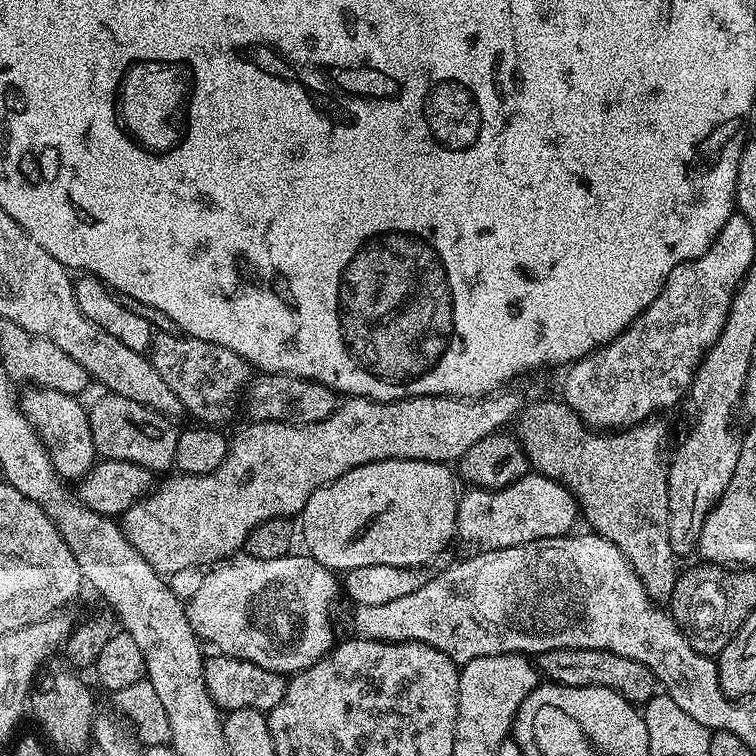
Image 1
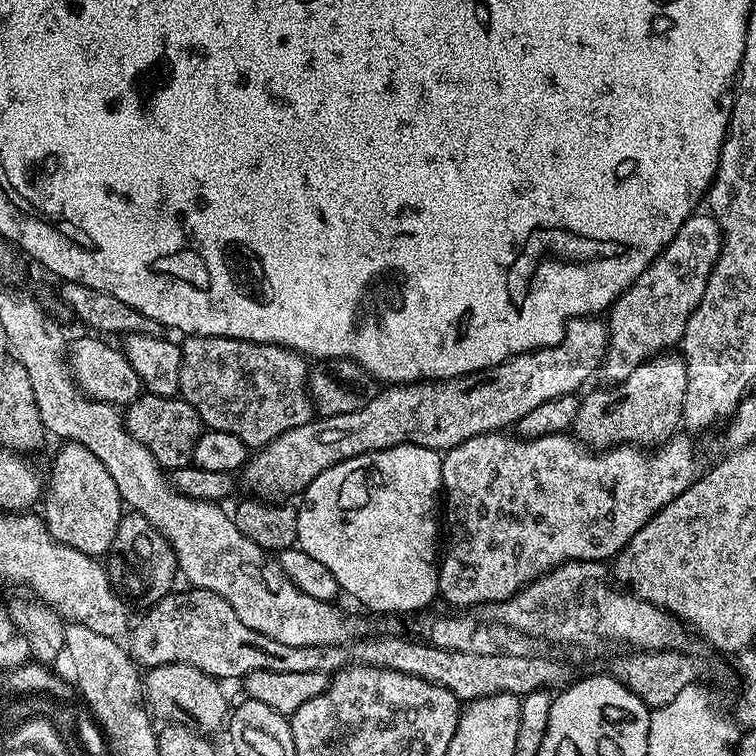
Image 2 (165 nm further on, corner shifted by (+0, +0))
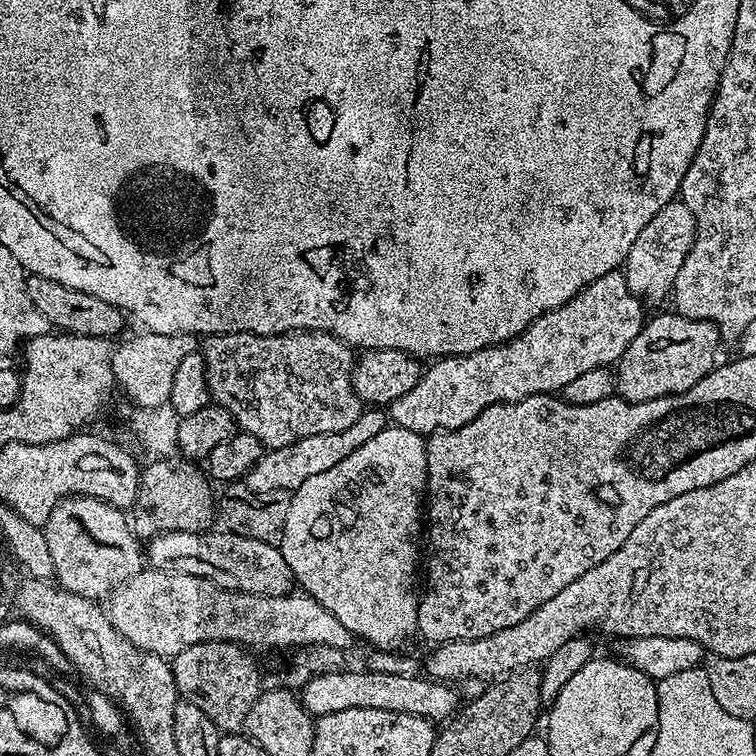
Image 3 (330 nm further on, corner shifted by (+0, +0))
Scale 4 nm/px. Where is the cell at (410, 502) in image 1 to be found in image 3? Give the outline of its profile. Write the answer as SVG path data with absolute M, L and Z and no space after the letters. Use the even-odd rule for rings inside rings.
M389 426L382 430L382 434L374 434L370 442L358 446L350 458L342 458L338 466L326 470L322 474L314 474L314 478L306 478L302 486L298 486L290 498L290 510L286 514L286 526L282 530L278 541L278 547L282 558L286 558L286 566L290 566L293 581L300 584L307 595L312 596L346 630L352 632L353 637L369 640L371 647L376 650L396 650L400 640L416 632L416 619L418 618L418 606L420 605L420 592L418 591L418 572L416 576L416 563L422 560L422 509L426 504L426 489L428 486L428 467L426 466L426 450L428 449L425 437L419 436L414 430Z

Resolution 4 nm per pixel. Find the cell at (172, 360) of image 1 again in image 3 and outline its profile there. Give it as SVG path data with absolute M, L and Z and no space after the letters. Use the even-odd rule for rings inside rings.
M221 332L208 334L203 337L202 351L206 362L206 382L208 383L208 395L220 408L225 408L234 418L237 429L246 434L254 434L258 442L265 449L278 446L290 446L290 442L298 442L298 438L310 438L310 434L326 434L327 432L341 432L346 426L354 426L358 422L362 411L362 402L356 397L356 391L352 385L352 366L354 352L349 345L343 344L337 336L328 332L298 332L282 336L259 336L249 332Z

